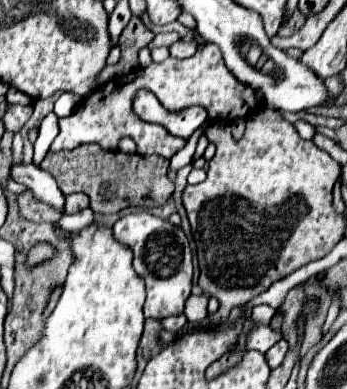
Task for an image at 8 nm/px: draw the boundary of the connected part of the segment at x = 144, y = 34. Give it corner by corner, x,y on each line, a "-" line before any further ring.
134,17
120,35
120,43
118,43
120,49
122,49
120,63
104,67
104,71
98,79
102,83
106,83
106,81
112,81
116,77
122,77
122,75
130,73
132,69
136,69
138,67
138,51
142,47
146,47
152,39
154,39
154,33
138,17

